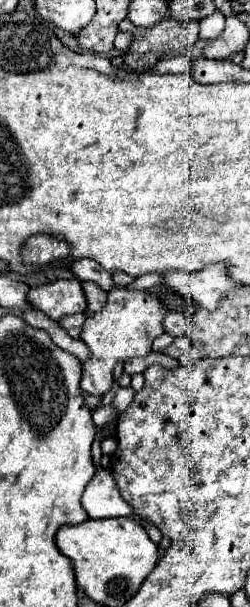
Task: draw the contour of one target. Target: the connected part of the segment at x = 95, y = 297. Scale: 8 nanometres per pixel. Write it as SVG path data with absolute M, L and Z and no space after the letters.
M87 281L87 283L83 283L83 291L85 291L85 297L87 297L87 311L85 313L97 313L105 307L107 293L101 287Z

